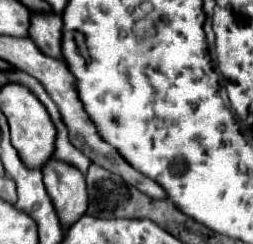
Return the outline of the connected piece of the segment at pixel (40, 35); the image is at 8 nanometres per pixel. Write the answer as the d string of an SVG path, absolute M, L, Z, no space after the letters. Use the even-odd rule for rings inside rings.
M32 16L30 18L30 38L34 44L52 58L64 62L62 56L62 18L54 16Z

